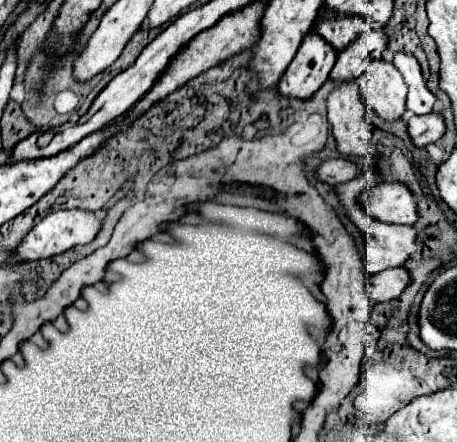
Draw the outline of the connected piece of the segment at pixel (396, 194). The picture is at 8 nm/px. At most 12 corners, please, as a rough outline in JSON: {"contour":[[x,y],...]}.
{"contour":[[406,183],[362,195],[372,219],[414,225],[418,197]]}

